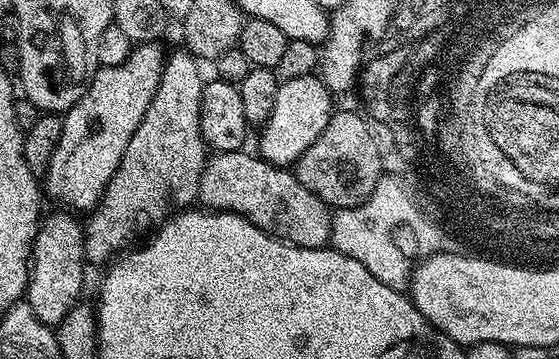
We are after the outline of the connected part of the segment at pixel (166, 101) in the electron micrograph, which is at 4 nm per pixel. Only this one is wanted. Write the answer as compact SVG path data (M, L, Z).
M187 51L167 54L154 99L142 123L138 123L138 131L134 131L134 139L130 139L130 147L126 147L126 155L122 155L118 171L110 179L99 205L89 216L93 217L86 221L84 252L89 262L111 262L117 254L129 248L128 240L135 233L143 229L155 230L169 217L189 208L199 198L200 176L206 160L204 136L200 130L200 108L206 77L200 74L200 68L201 62Z

